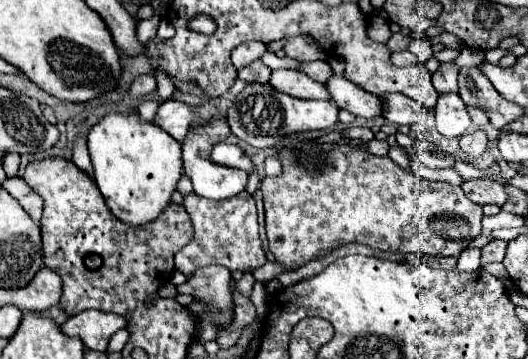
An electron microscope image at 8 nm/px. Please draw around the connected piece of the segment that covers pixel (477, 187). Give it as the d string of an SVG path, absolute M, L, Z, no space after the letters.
M490 178L466 180L462 184L462 190L472 202L476 202L480 206L484 206L484 204L500 204L502 206L508 200L504 186L500 182L490 180Z

